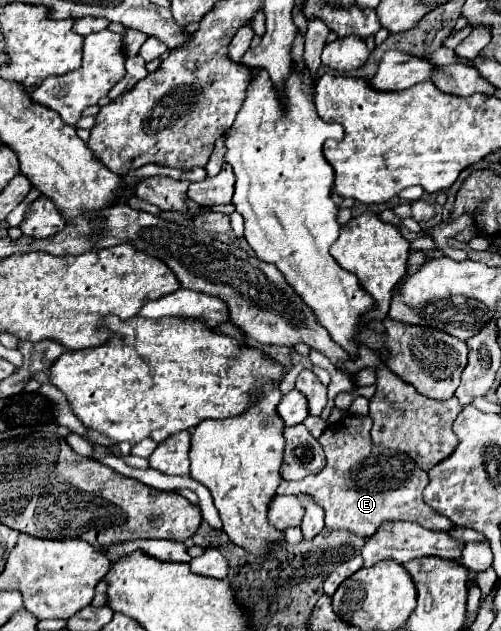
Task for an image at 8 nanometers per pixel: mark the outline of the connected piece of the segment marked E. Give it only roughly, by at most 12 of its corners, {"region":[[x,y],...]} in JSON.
{"region":[[370,416],[320,436],[326,466],[278,494],[310,494],[326,528],[452,524],[422,500],[428,474],[370,442]]}

